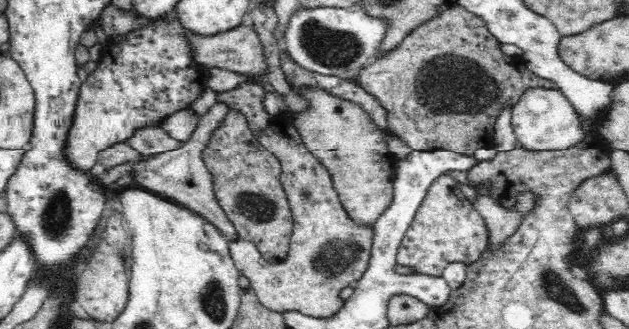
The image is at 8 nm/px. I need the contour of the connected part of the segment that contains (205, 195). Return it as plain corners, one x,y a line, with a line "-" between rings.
211,100
208,112
199,119
197,128
193,130
191,137
183,143
182,148
143,158
134,163
131,173
133,173
132,186
151,190
164,198
169,198
198,212
199,216
209,220
209,223
228,242
233,242
233,240
240,238
240,235
229,221
227,213
219,206
214,193
212,174
203,161
203,153
207,151
207,146
211,144
209,140
213,132
219,129
221,122
229,112
229,106
225,103
216,103

